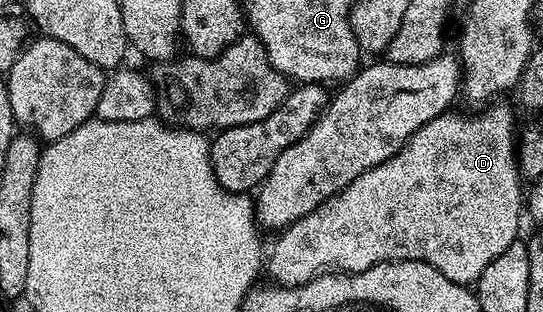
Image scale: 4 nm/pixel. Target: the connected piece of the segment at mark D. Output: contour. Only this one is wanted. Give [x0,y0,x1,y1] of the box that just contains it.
[266,101,526,287]

